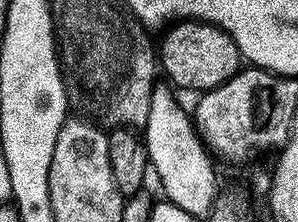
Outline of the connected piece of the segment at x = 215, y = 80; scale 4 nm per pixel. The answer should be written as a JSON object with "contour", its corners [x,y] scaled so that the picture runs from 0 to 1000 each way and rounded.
{"contour":[[[617,90],[557,131],[560,167],[540,198],[540,306],[560,320],[570,374],[591,401],[685,423],[772,369],[819,302],[815,248],[802,239],[795,189],[765,144],[661,90]]]}

